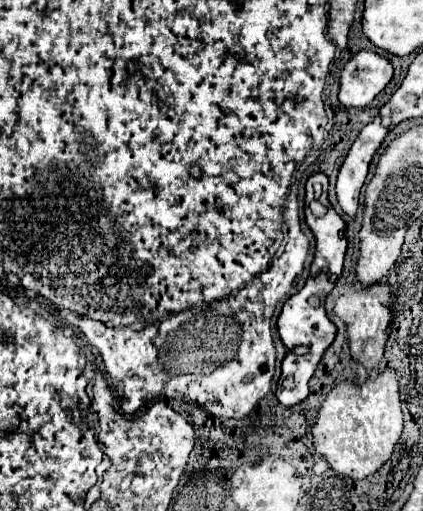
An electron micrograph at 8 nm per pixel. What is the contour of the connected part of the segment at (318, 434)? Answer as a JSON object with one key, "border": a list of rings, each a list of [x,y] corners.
{"border":[[[385,369],[383,373],[379,373],[373,379],[367,379],[365,383],[345,379],[333,387],[333,391],[325,397],[321,405],[317,423],[313,425],[313,447],[319,455],[323,455],[329,461],[337,475],[365,479],[367,475],[373,475],[391,457],[395,443],[401,439],[401,433],[403,433],[403,407],[399,395],[399,379],[395,369]]]}

